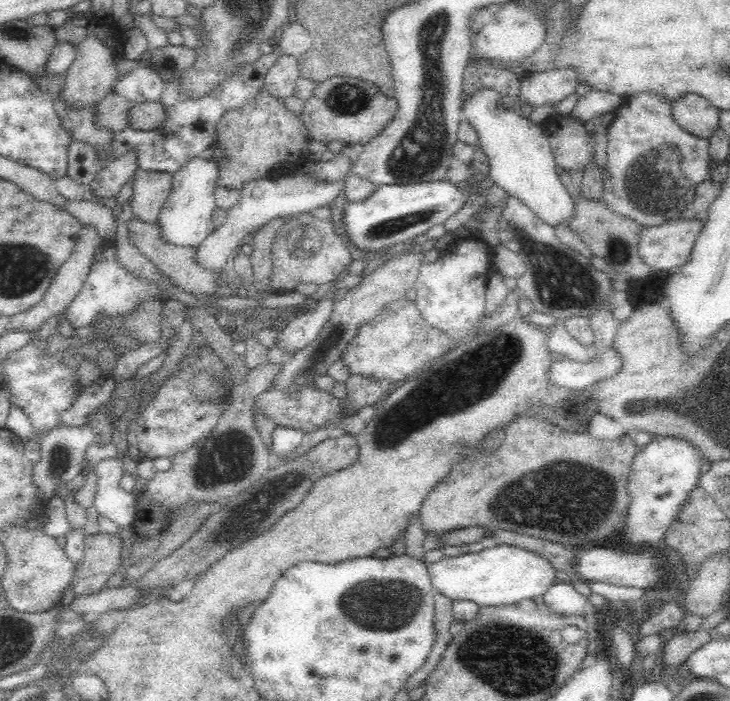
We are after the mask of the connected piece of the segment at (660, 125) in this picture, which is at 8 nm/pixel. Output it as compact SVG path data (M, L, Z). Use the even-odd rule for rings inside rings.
M642 90L642 92L634 92L630 96L624 97L624 100L616 106L613 111L614 120L610 122L610 126L607 128L607 143L605 148L605 157L603 158L603 163L599 166L599 188L601 188L602 194L600 194L599 202L604 209L608 209L609 212L612 212L618 216L629 217L640 223L640 226L643 226L645 229L656 228L658 226L664 226L666 222L673 222L682 217L682 214L686 213L689 210L690 204L694 203L696 200L698 186L710 180L713 170L713 166L710 165L711 156L710 156L710 147L711 143L708 140L696 137L694 134L688 132L684 128L681 128L678 125L677 117L674 115L674 108L676 102L671 100L668 97L668 94L664 92L655 92L655 90Z

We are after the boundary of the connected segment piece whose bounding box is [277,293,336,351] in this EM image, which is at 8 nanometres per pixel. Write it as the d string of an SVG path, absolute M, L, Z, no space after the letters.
M336 293L318 302L314 310L298 314L294 320L285 321L278 343L284 351L307 348L322 334L322 328L330 322L336 306Z

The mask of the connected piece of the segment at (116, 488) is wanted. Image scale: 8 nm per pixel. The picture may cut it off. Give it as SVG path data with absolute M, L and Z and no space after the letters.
M102 458L95 467L97 492L93 502L100 518L114 522L124 534L129 533L138 520L138 496L120 487L125 472L115 458Z

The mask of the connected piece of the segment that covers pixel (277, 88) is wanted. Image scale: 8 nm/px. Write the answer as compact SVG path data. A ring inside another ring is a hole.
M284 53L268 68L264 85L273 96L285 98L294 94L299 78L299 58L294 54Z

